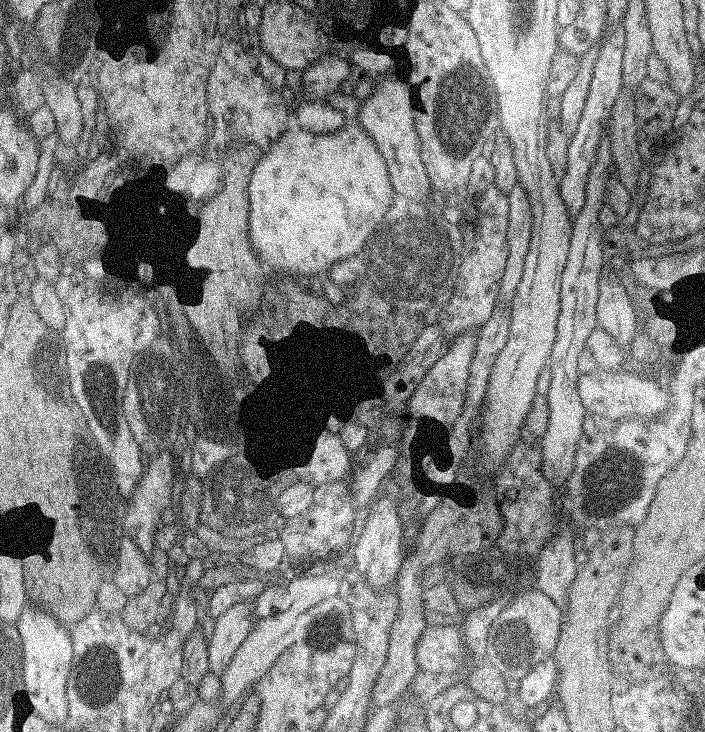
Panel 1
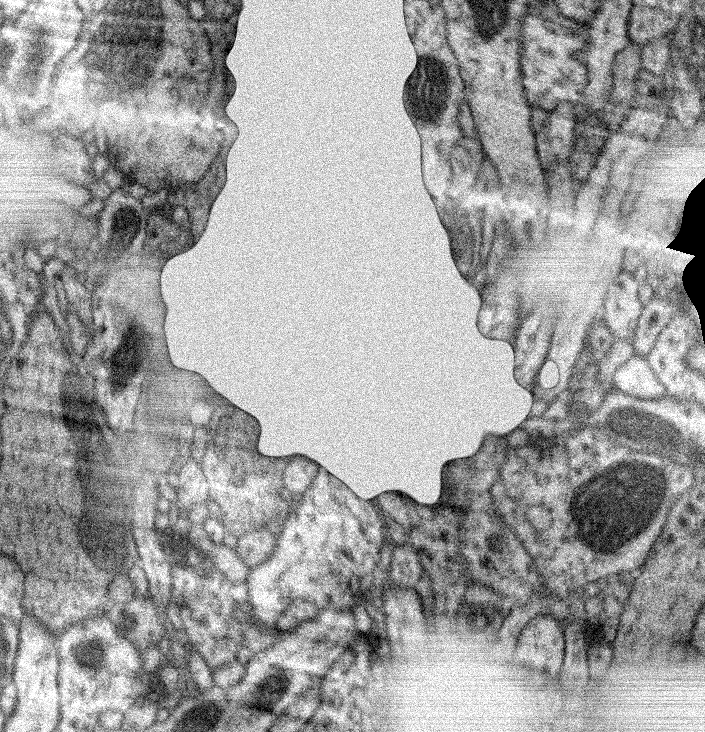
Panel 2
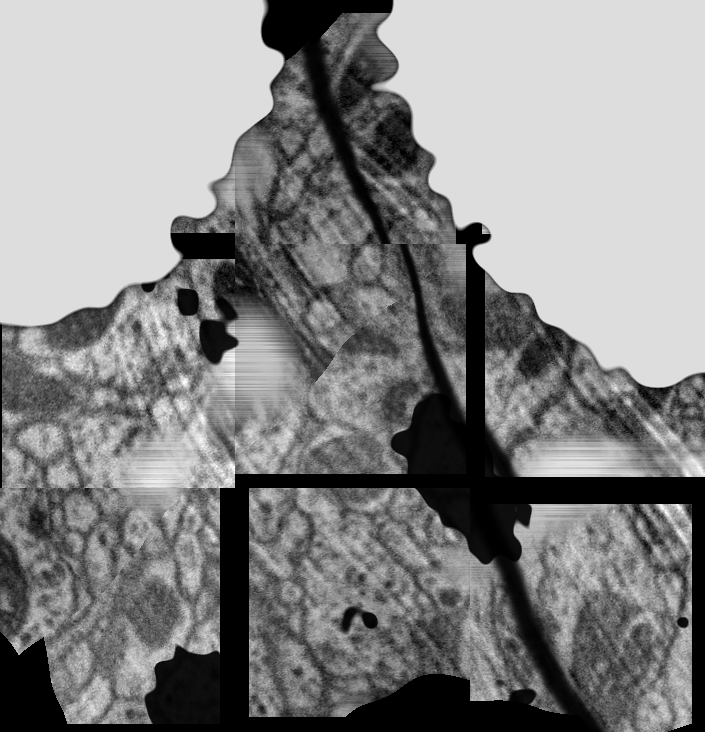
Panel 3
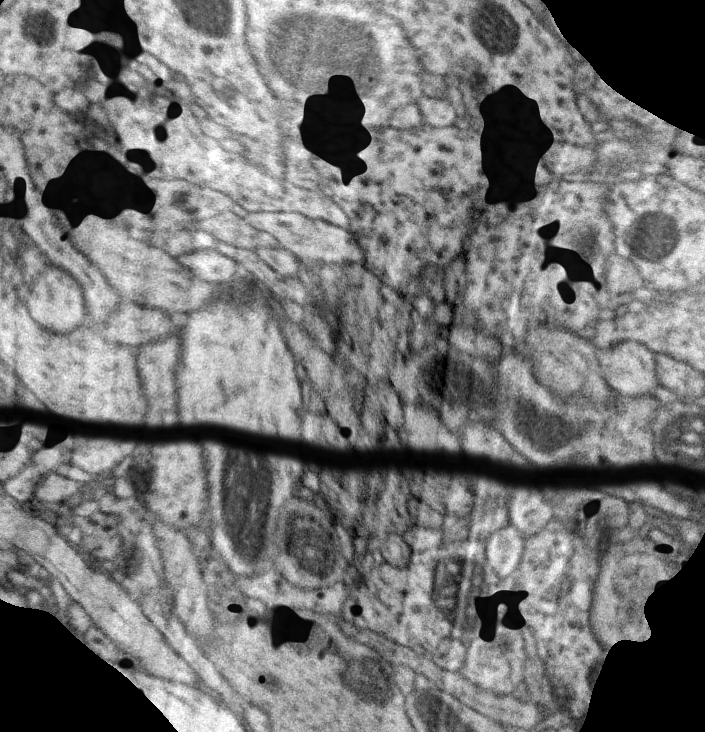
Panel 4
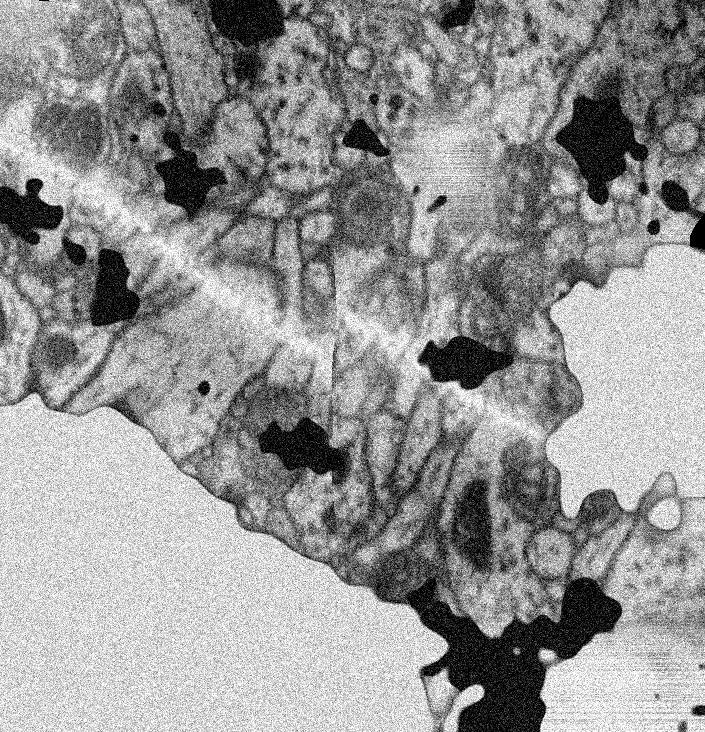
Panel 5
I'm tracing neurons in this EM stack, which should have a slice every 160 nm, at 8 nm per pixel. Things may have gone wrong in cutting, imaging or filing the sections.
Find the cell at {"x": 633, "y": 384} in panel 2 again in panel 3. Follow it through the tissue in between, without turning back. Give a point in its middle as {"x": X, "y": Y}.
{"x": 46, "y": 440}

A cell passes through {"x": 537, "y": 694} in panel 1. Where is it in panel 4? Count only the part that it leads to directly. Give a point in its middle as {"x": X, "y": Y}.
{"x": 679, "y": 377}

